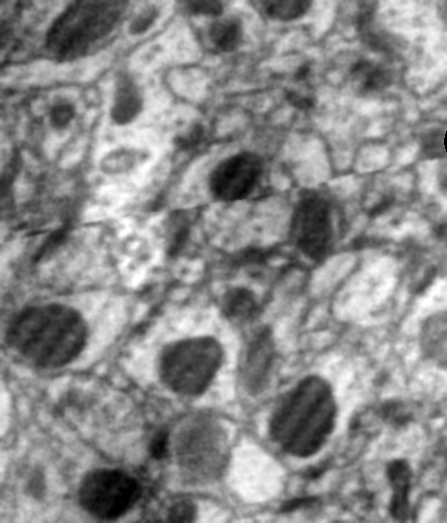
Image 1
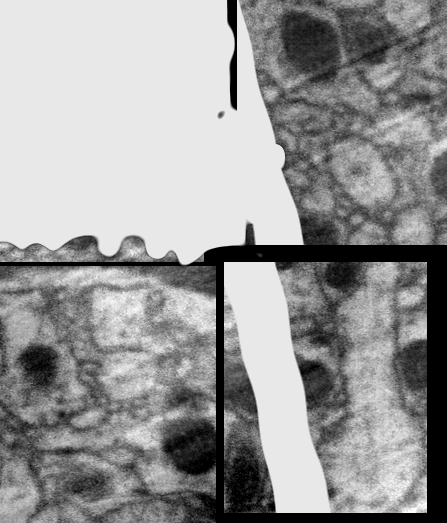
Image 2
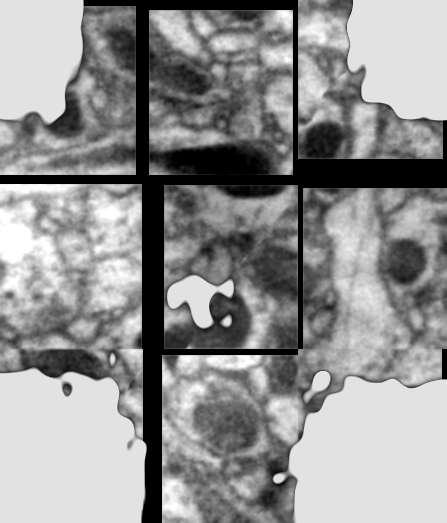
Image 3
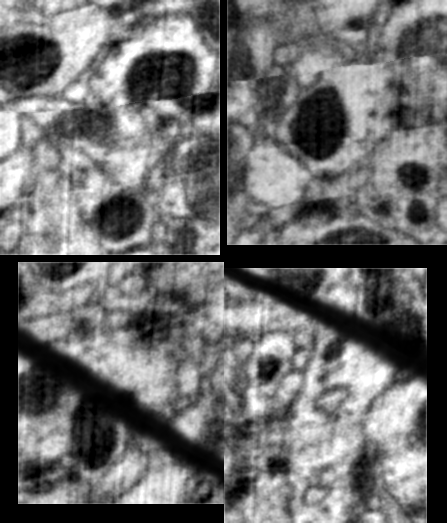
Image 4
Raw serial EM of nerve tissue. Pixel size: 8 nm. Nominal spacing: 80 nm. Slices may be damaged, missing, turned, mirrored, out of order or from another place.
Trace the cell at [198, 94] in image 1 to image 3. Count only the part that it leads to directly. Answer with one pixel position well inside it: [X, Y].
[173, 24]

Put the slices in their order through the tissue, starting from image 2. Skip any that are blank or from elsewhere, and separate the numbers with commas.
2, 3, 4, 1

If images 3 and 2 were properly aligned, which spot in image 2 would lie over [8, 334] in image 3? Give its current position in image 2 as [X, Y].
[15, 419]

